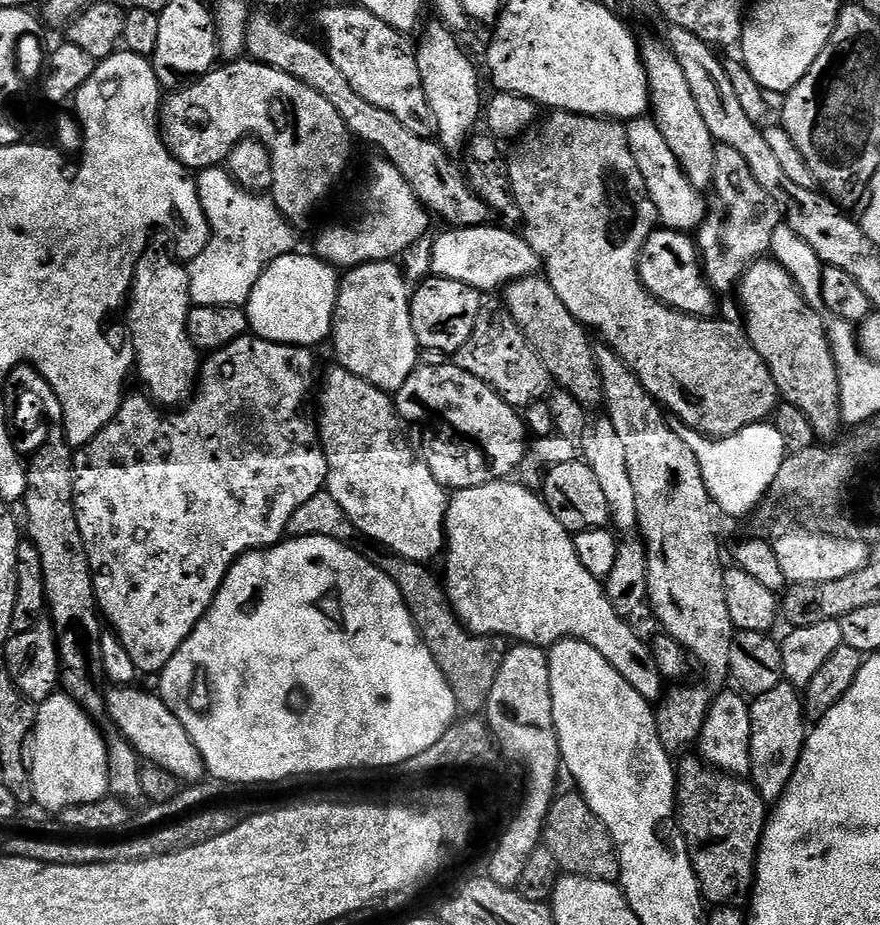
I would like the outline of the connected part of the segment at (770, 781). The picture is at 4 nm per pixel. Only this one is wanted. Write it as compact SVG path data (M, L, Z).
M781 682L767 694L755 697L750 707L750 783L766 802L775 802L786 790L804 753L806 717L801 693L793 684Z

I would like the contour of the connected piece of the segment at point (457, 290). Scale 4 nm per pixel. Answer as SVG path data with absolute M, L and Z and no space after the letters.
M441 276L425 279L417 288L420 289L411 293L412 325L421 349L454 354L459 348L466 346L470 334L474 334L474 322L478 322L482 307L481 293L462 282Z

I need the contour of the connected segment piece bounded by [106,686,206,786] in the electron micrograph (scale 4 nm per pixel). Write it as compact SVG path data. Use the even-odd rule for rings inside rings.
M112 686L107 689L107 719L112 719L116 732L128 741L141 761L170 770L181 785L199 784L205 779L204 759L198 746L190 738L183 722L169 710L166 702L155 691L140 686Z

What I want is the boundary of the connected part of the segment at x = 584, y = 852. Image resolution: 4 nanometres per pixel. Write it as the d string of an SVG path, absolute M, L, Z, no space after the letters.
M571 790L563 796L557 795L544 822L543 847L554 854L561 873L569 876L585 876L587 880L620 879L620 858L616 843L612 841L608 827L590 810L590 806L579 791Z

